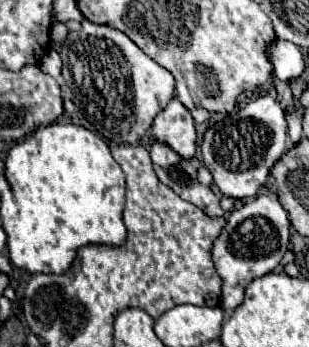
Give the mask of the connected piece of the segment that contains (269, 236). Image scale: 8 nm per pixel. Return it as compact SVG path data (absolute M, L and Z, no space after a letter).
M261 194L255 200L233 210L227 218L225 228L213 242L213 264L223 282L221 286L221 310L231 312L243 302L245 286L259 276L273 272L289 244L289 218L287 210L281 206L277 194Z

